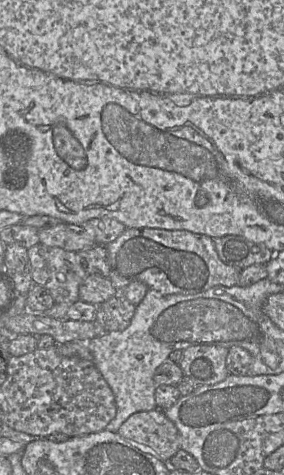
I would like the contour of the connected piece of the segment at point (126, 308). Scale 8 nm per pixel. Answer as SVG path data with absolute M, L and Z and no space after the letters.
M119 293L98 306L96 322L103 332L122 331L130 325L136 307Z

